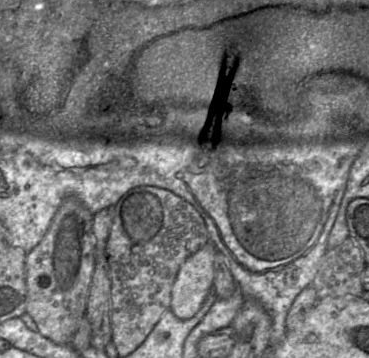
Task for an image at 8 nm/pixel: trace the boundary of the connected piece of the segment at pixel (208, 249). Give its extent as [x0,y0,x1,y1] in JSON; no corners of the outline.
[169,242,216,319]

